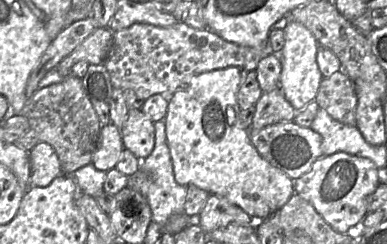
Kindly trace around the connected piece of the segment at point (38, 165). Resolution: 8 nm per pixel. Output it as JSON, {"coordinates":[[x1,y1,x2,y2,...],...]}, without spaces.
{"coordinates":[[39,142,28,152,32,187,46,187,63,174,57,153,50,144]]}

